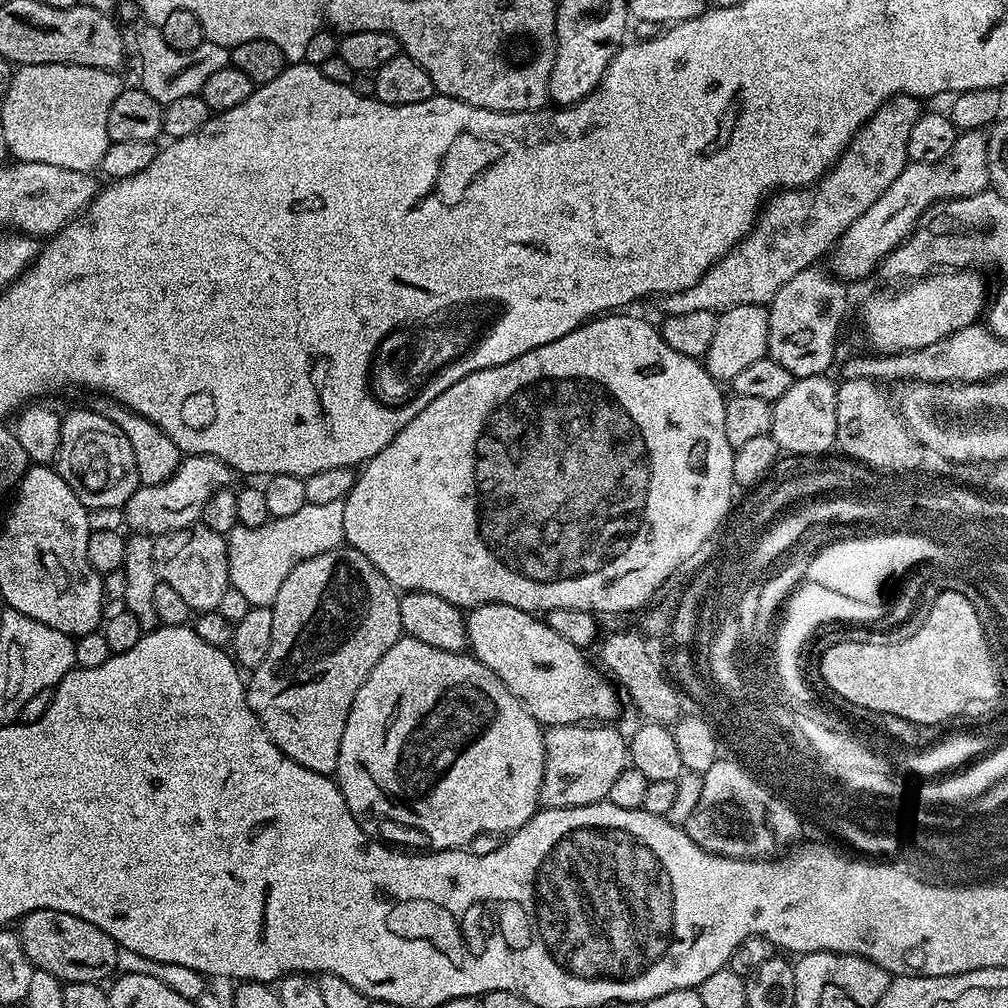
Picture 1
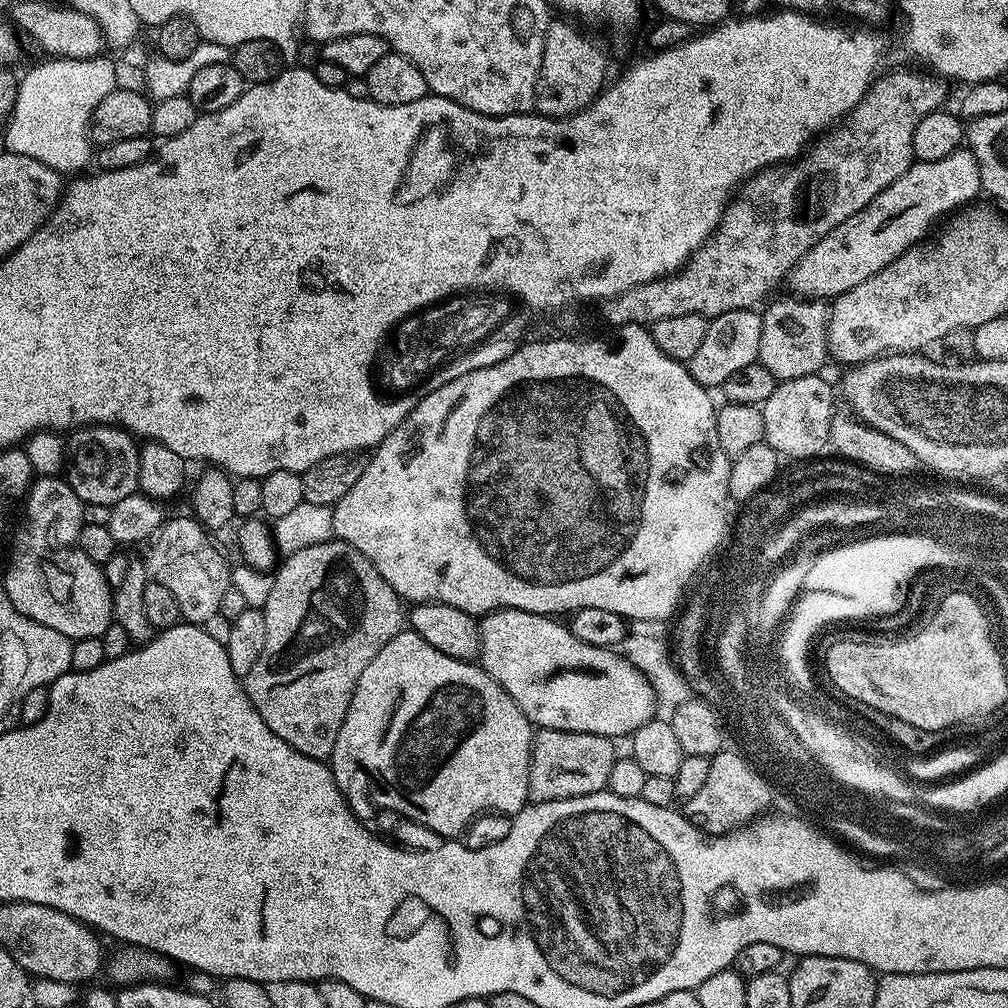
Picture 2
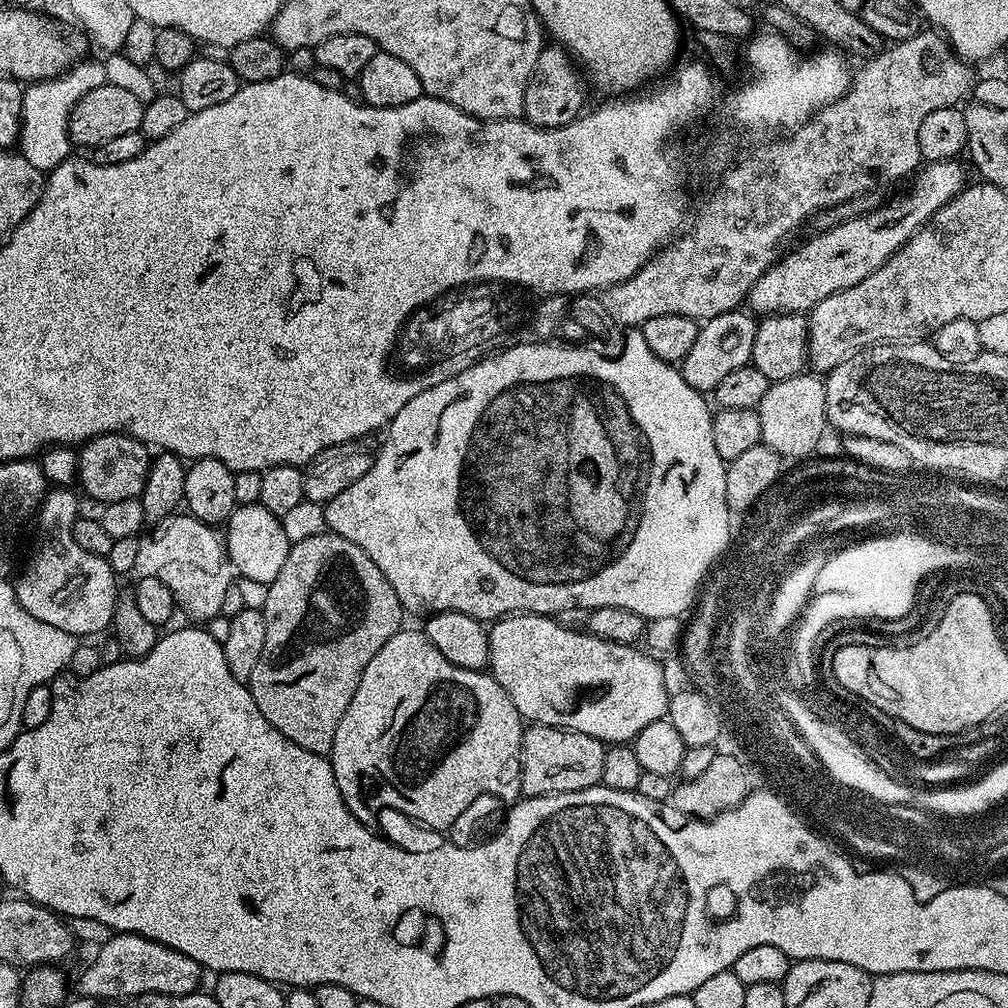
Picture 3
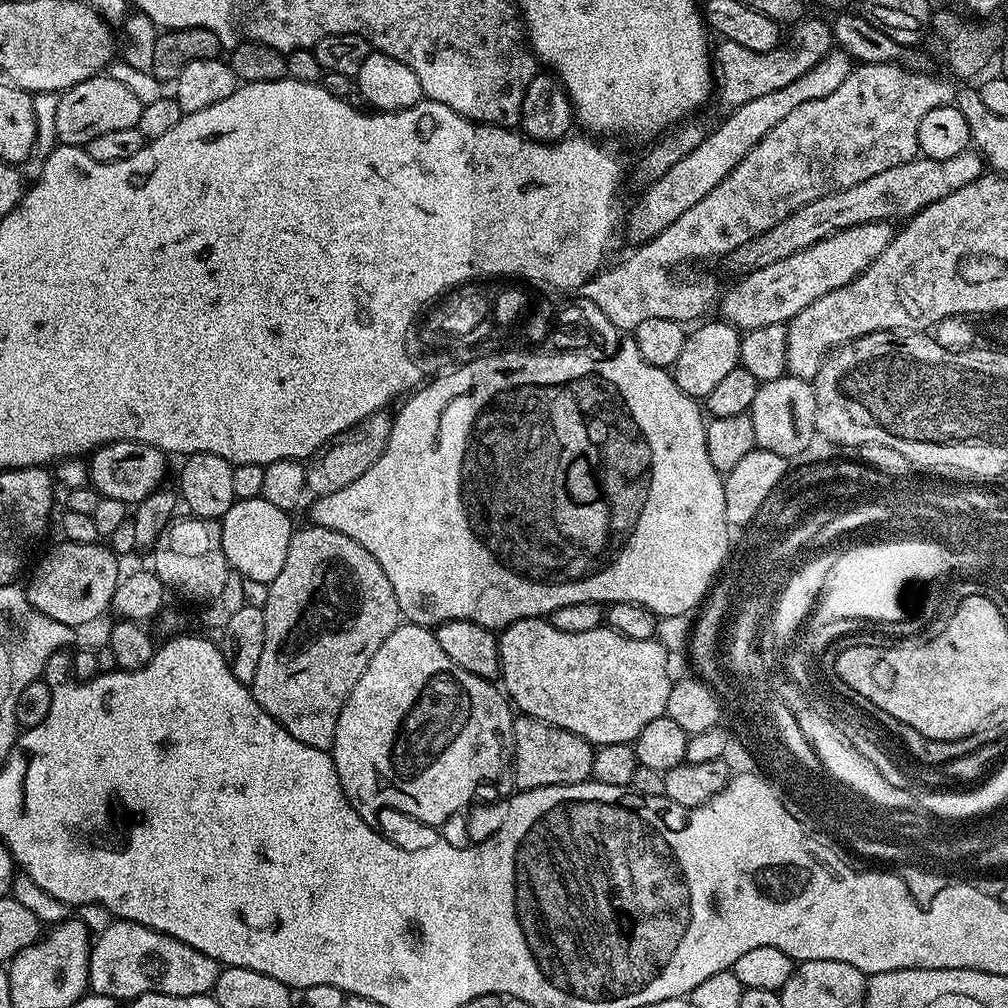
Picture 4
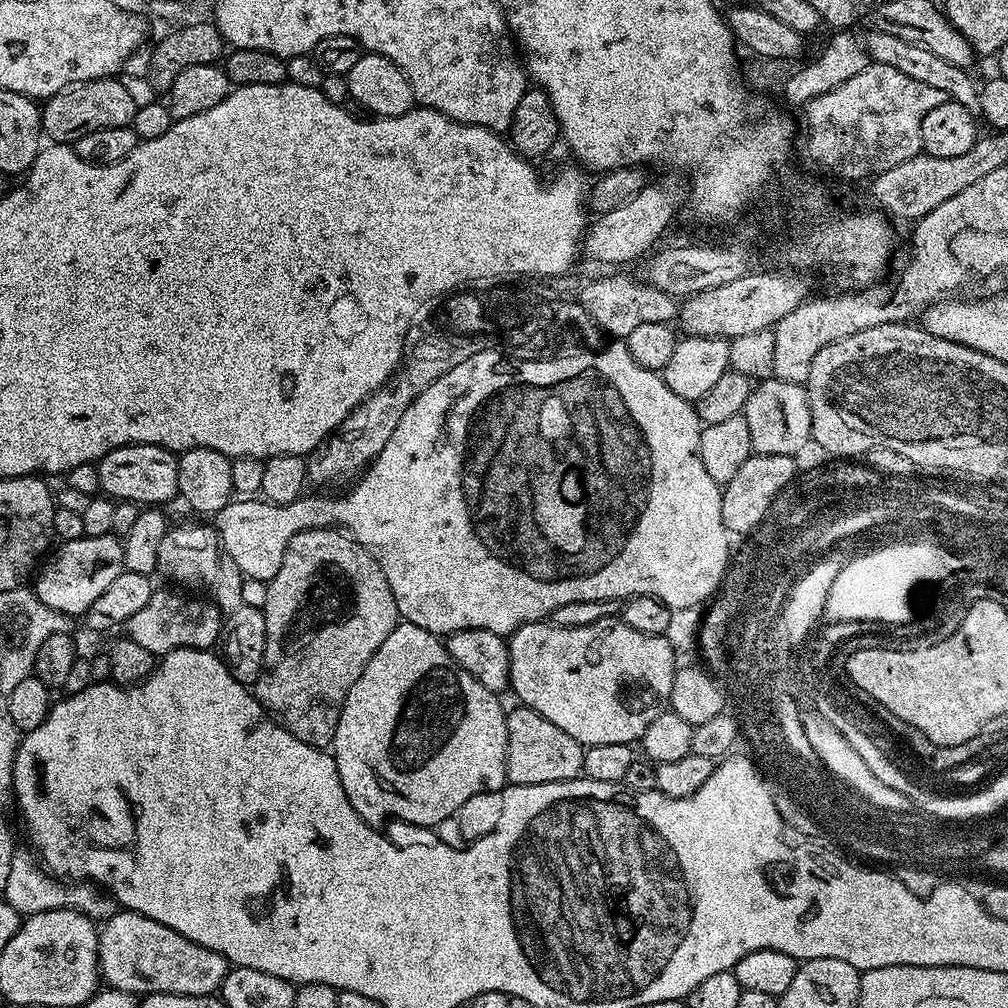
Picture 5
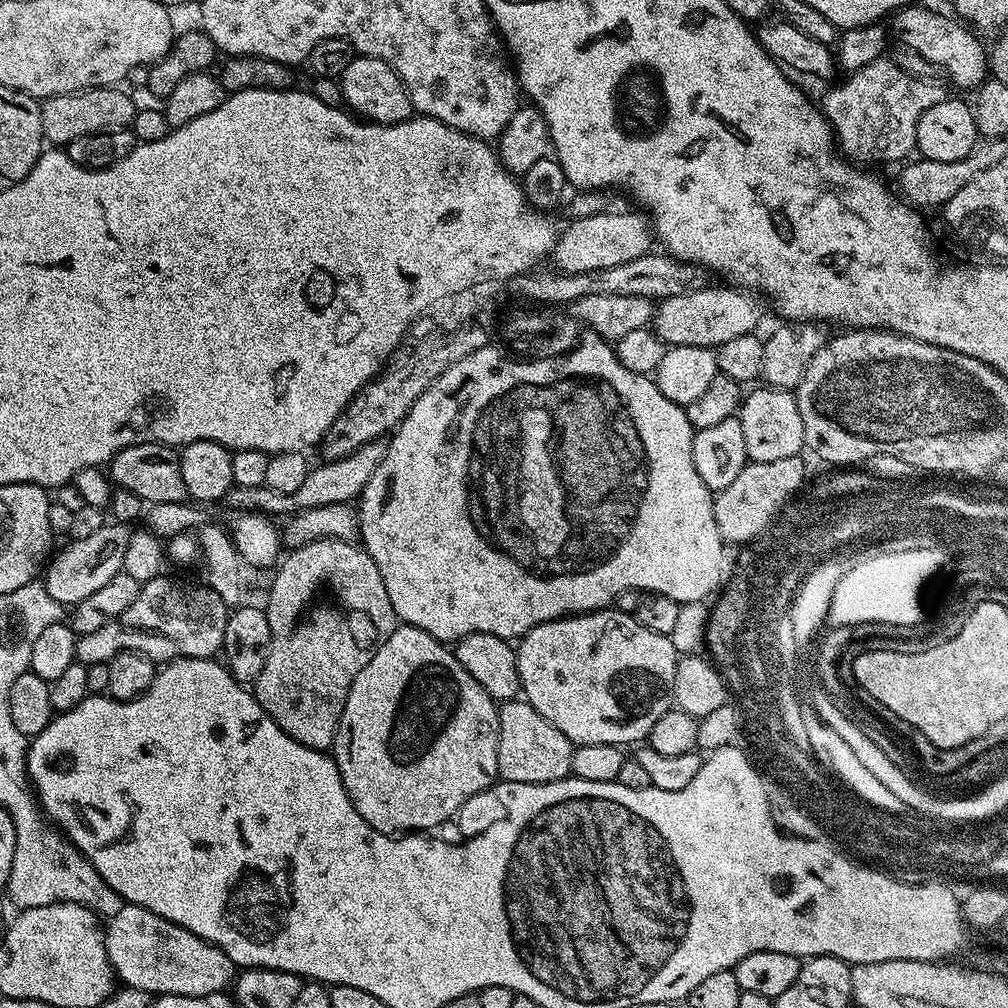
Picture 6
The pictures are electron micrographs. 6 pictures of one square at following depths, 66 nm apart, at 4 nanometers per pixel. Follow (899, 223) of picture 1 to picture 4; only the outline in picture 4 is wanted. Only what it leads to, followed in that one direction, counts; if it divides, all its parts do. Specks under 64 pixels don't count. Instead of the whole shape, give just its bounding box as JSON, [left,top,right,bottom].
[718,220,893,330]

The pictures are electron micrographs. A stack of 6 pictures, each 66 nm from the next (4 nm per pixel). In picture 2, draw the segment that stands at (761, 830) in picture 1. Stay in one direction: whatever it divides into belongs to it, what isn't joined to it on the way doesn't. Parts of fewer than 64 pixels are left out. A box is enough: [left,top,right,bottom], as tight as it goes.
[683,755,768,838]

